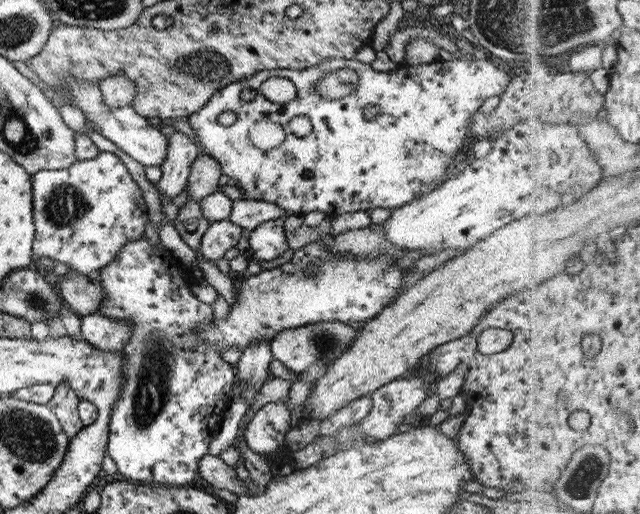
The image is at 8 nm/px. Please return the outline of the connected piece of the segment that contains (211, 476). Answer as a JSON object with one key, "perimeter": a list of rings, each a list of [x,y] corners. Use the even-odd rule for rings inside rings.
{"perimeter":[[[208,452],[197,460],[197,470],[197,474],[203,479],[204,487],[214,486],[234,495],[256,494],[255,490],[250,490],[249,485],[237,477],[234,469],[226,465],[219,457],[212,456]]]}

